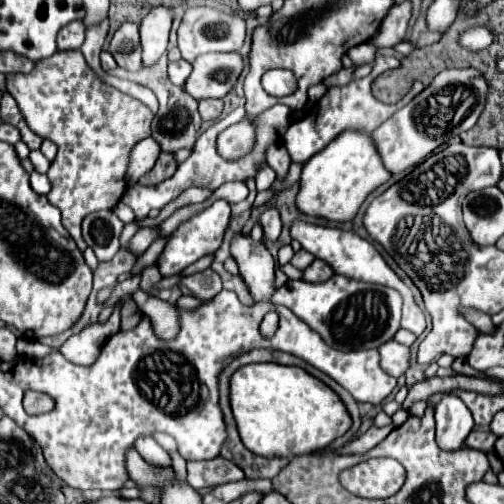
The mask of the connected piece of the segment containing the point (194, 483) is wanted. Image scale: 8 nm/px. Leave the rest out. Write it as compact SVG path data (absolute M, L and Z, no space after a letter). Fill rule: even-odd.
M215 457L211 461L189 461L187 463L187 483L193 489L209 487L209 485L223 485L229 481L241 481L245 475L243 471L223 457Z

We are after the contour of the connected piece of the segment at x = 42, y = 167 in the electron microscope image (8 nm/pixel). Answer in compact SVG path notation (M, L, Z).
M37 149L37 151L31 151L29 153L29 159L31 159L31 163L33 163L33 167L39 171L39 173L47 173L47 169L49 169L49 161L45 159L45 155Z

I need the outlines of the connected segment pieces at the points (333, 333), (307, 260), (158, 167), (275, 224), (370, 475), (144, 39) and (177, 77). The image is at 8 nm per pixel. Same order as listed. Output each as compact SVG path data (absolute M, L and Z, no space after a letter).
M333 275L323 283L287 281L277 289L271 302L291 309L301 321L317 331L329 347L339 351L377 349L395 335L401 319L401 295L397 295L397 291L385 285L349 279L345 275Z
M301 249L301 251L297 251L297 253L295 253L295 257L291 259L291 263L293 263L293 265L297 265L299 269L305 269L305 267L309 267L309 265L313 263L313 259L315 259L315 257L313 257L309 251Z
M161 153L159 159L157 159L157 163L155 163L155 167L147 175L143 175L139 179L139 185L155 185L155 183L161 183L161 181L169 179L175 173L175 169L177 169L177 163L175 163L173 155L171 153Z
M269 207L265 209L265 213L261 215L261 227L265 233L265 241L277 241L277 237L281 235L281 219L279 219L279 211Z
M381 457L363 461L339 475L341 485L365 499L387 499L395 495L405 483L405 469L397 459Z
M155 7L141 21L141 49L143 49L143 67L155 65L161 55L167 51L167 39L171 31L171 9Z
M185 59L169 63L169 79L171 79L171 83L183 87L185 79L189 77L189 73L191 73L191 65Z

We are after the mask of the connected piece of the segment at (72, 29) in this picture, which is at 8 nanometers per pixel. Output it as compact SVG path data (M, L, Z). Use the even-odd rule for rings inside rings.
M73 21L61 27L57 35L57 47L59 49L79 49L85 39L85 27L83 21Z

